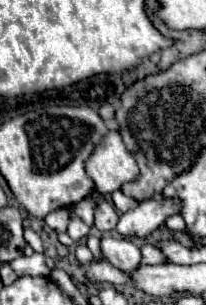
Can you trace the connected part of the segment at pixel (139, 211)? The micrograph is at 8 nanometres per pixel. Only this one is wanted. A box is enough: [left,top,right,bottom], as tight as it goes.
[117,201,179,237]

